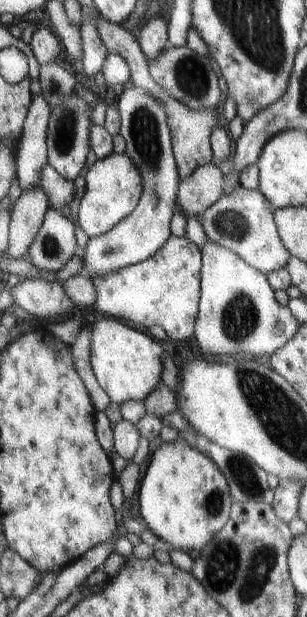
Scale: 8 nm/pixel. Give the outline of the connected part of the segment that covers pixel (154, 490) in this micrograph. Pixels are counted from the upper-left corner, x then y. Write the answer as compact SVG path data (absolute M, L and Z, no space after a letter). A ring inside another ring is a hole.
M183 438L173 443L164 443L148 457L149 466L145 471L139 491L141 521L158 538L167 542L177 551L203 551L204 547L229 523L235 501L231 495L229 481L221 468L198 448L190 447Z

